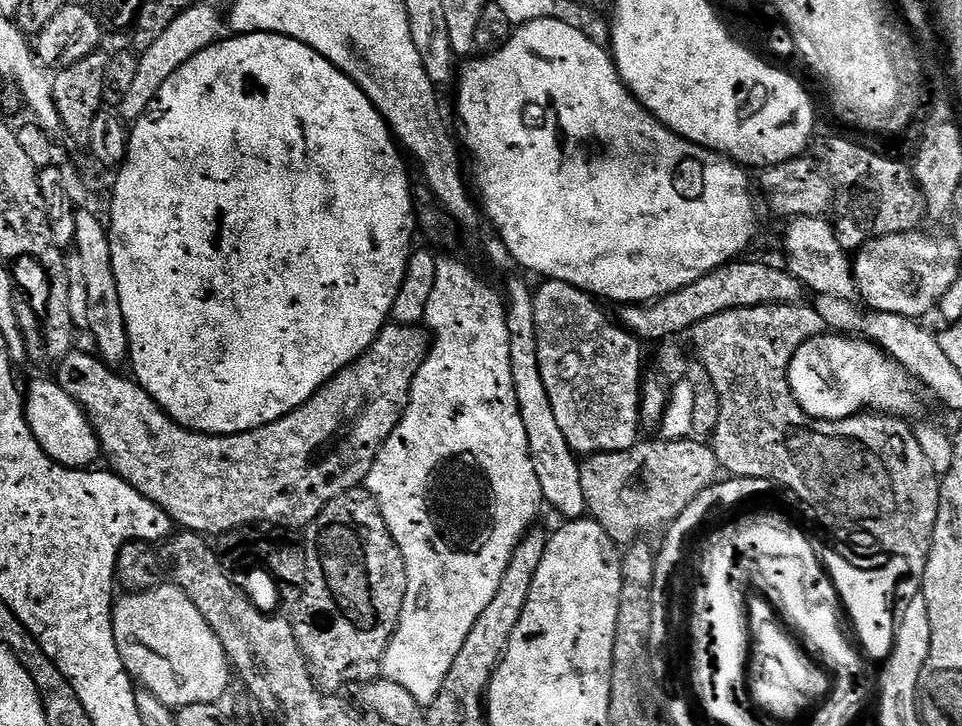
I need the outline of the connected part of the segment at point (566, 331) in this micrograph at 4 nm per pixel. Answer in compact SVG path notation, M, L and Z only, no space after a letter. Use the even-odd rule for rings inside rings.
M544 280L541 288L535 289L532 301L534 302L534 326L536 327L536 341L538 342L538 366L542 370L542 382L546 386L546 394L550 398L550 407L554 409L554 419L558 421L558 427L562 430L566 442L572 447L572 451L581 457L597 454L611 454L613 452L629 452L641 439L640 426L640 389L642 387L642 375L640 376L640 348L641 341L625 328L619 327L615 319L612 320L600 309L601 301L590 292L583 292L580 288L570 286L570 282L561 280Z

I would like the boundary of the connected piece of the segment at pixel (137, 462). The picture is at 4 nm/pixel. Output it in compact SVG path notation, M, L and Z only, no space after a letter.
M389 322L384 325L384 329L378 334L376 341L349 368L344 368L332 380L327 380L302 406L298 406L293 412L286 414L281 420L276 420L272 424L267 424L261 428L251 428L249 432L234 434L233 436L205 436L203 432L192 432L189 428L182 427L181 424L177 424L175 420L170 419L161 410L158 402L154 402L154 398L150 398L150 394L141 384L136 383L127 375L125 375L126 377L120 376L124 374L117 374L91 351L88 351L89 353L79 352L79 350L69 352L68 357L60 361L55 369L55 372L57 372L54 373L54 379L57 384L62 386L62 390L66 390L66 394L70 394L70 398L74 398L74 402L78 402L78 406L88 415L88 421L92 423L96 437L100 439L100 450L103 459L108 459L107 467L111 471L121 476L126 482L130 482L130 486L134 486L134 490L138 490L138 494L150 498L150 502L154 502L162 511L167 513L181 529L220 538L227 533L243 529L245 526L268 525L279 526L284 530L300 527L300 529L303 529L311 524L314 518L318 518L318 514L334 498L338 498L344 492L349 492L352 488L361 487L367 481L370 470L374 466L377 452L386 442L386 438L390 438L390 434L404 416L404 408L408 405L412 383L422 366L422 362L428 356L429 347L430 336L423 327Z

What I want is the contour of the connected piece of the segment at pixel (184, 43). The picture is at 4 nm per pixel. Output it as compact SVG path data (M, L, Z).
M197 2L190 10L178 14L178 18L174 18L174 22L166 26L166 31L158 37L158 42L154 42L150 50L139 53L138 75L134 77L126 98L118 106L119 115L125 121L135 122L150 106L150 102L154 102L158 90L162 90L162 82L166 82L166 78L170 78L170 74L174 74L178 66L190 62L194 54L206 50L221 39L220 24L222 28L222 12L220 16L214 5L204 2Z

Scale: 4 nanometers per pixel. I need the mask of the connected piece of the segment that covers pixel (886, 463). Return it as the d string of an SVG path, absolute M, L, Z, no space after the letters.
M807 303L798 304L767 304L766 306L754 306L742 310L726 310L726 314L714 314L714 318L706 318L704 322L698 322L690 329L692 344L696 347L699 363L706 366L710 378L714 382L714 390L718 390L718 398L722 406L722 414L718 414L718 426L716 433L710 438L712 453L716 455L716 463L724 468L729 477L745 476L746 478L762 478L772 481L770 468L770 450L776 450L776 436L782 434L788 424L792 422L794 428L806 430L812 436L820 436L826 440L836 440L842 444L848 444L850 448L856 448L862 454L868 454L870 458L878 460L892 490L892 510L886 514L876 514L876 520L916 520L920 524L920 532L934 530L932 516L938 518L938 506L940 505L940 481L934 466L926 458L922 446L918 446L918 438L915 431L900 421L892 414L857 414L845 420L816 420L810 414L798 406L794 394L788 385L788 371L792 356L808 340L815 336L825 335L826 329L822 322L822 314L816 312L815 307Z

